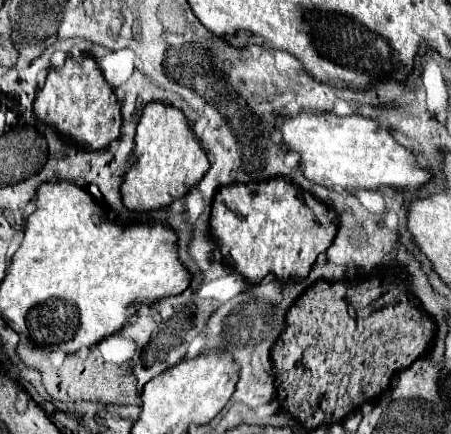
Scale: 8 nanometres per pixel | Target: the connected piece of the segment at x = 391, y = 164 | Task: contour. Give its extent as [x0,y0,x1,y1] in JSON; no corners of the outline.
[276,113,430,191]

